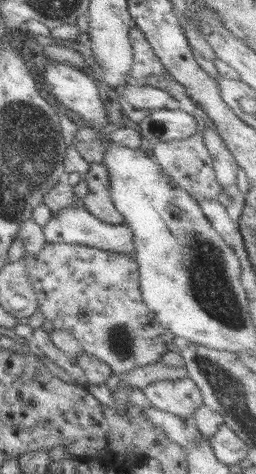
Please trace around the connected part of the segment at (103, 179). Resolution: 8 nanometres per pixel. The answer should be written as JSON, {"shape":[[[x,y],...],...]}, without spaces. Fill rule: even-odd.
{"shape":[[[90,163],[89,170],[83,175],[87,194],[81,204],[105,224],[124,225],[123,216],[113,206],[111,200],[110,179],[107,168],[101,163]]]}

